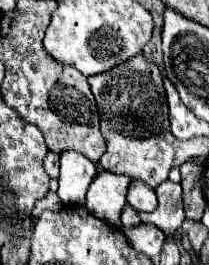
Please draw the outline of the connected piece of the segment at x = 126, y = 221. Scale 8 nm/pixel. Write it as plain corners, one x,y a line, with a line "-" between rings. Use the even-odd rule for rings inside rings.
129,205
123,209
123,213
121,213
121,229
131,229
131,227
137,227
137,225
141,225
141,221
139,221
139,215
137,215
137,211
133,211

